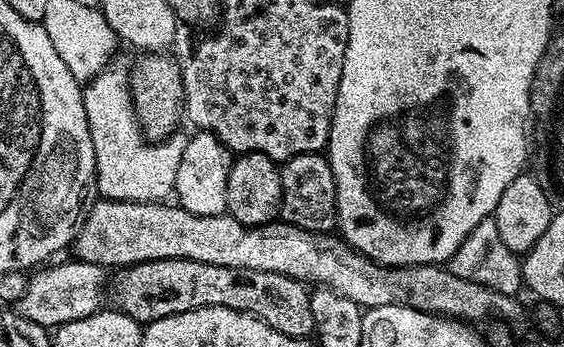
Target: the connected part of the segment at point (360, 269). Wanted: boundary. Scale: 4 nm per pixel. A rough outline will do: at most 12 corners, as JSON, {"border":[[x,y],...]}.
{"border":[[97,200],[76,257],[279,272],[362,308],[478,324],[516,297],[444,265],[381,266],[329,232]]}

